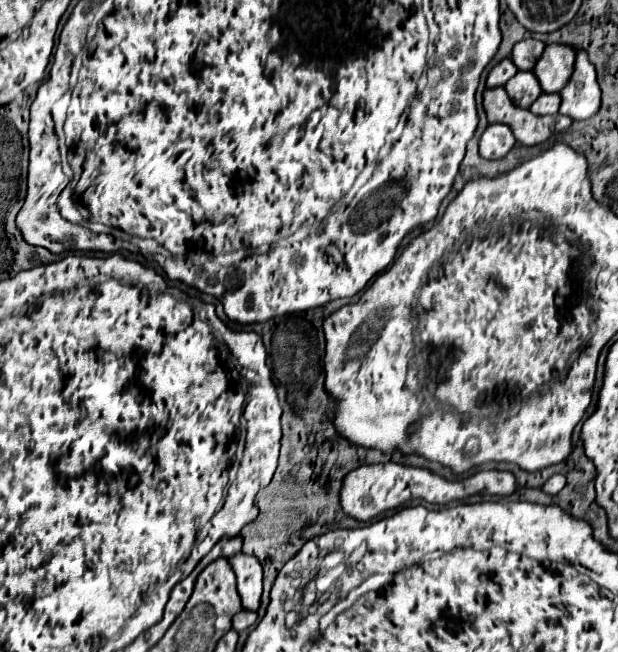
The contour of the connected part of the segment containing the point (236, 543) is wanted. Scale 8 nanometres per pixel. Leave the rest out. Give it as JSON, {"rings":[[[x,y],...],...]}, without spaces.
{"rings":[[[242,536],[222,538],[218,544],[220,544],[220,552],[222,552],[222,556],[228,558],[228,556],[232,556],[232,554],[236,554],[236,552],[242,550]]]}

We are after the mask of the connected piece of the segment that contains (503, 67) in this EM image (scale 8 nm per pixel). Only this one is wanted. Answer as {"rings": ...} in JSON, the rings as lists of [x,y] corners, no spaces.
{"rings":[[[504,58],[502,62],[498,62],[498,64],[490,70],[490,74],[488,74],[488,78],[486,78],[486,86],[488,86],[488,88],[504,86],[516,72],[518,72],[518,68],[512,64],[512,60],[510,60],[510,58]]]}

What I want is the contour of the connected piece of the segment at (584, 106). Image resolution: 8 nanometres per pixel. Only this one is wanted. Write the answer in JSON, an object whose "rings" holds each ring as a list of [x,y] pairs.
{"rings":[[[576,48],[574,72],[568,84],[560,90],[560,114],[570,116],[572,120],[586,120],[594,116],[600,108],[600,86],[596,82],[594,64],[588,60],[586,50]]]}

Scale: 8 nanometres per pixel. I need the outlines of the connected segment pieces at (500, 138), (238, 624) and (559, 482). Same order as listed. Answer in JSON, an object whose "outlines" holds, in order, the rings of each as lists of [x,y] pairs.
{"outlines":[[[[488,124],[480,138],[480,156],[490,160],[502,158],[512,150],[514,144],[516,140],[506,124]]],[[[240,610],[234,618],[232,618],[232,628],[236,630],[236,632],[242,632],[242,630],[246,630],[248,626],[252,626],[256,622],[256,612],[252,612],[252,610]]],[[[554,474],[554,476],[544,484],[542,490],[544,490],[546,494],[554,496],[554,494],[558,494],[562,488],[564,488],[564,476],[562,476],[562,474]]]]}

